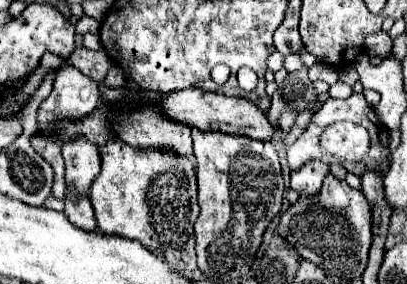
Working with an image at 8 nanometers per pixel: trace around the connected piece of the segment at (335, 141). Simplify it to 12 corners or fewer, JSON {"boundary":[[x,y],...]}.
{"boundary":[[340,121],[324,129],[320,147],[358,165],[370,151],[360,125]]}

